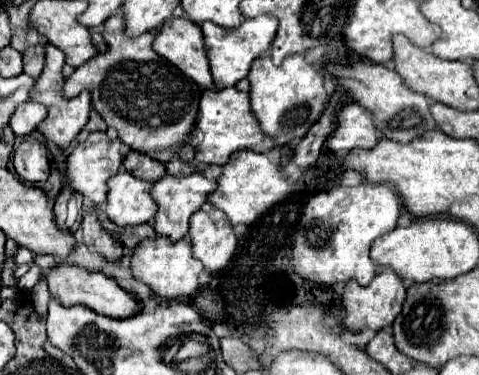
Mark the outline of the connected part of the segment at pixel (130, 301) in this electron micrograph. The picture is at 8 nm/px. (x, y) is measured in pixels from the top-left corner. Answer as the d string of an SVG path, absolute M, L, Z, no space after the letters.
M62 261L56 267L48 269L44 273L44 277L46 277L46 283L48 283L50 297L60 301L60 305L64 305L64 307L78 303L78 305L90 307L92 311L96 311L100 315L108 315L108 317L114 317L114 319L128 319L128 317L138 315L144 309L144 305L136 297L128 295L128 291L124 291L112 277L106 277L100 271L88 271L84 267Z

